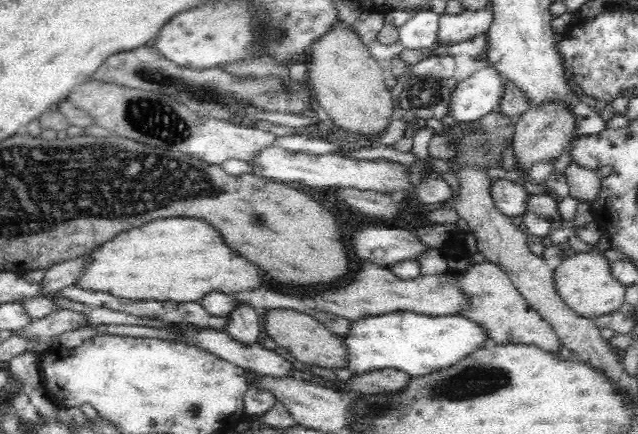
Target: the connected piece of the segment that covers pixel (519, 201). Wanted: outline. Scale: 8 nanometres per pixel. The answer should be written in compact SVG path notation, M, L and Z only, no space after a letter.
M506 178L492 179L490 182L490 197L499 213L509 218L521 216L525 209L527 192L513 181Z

